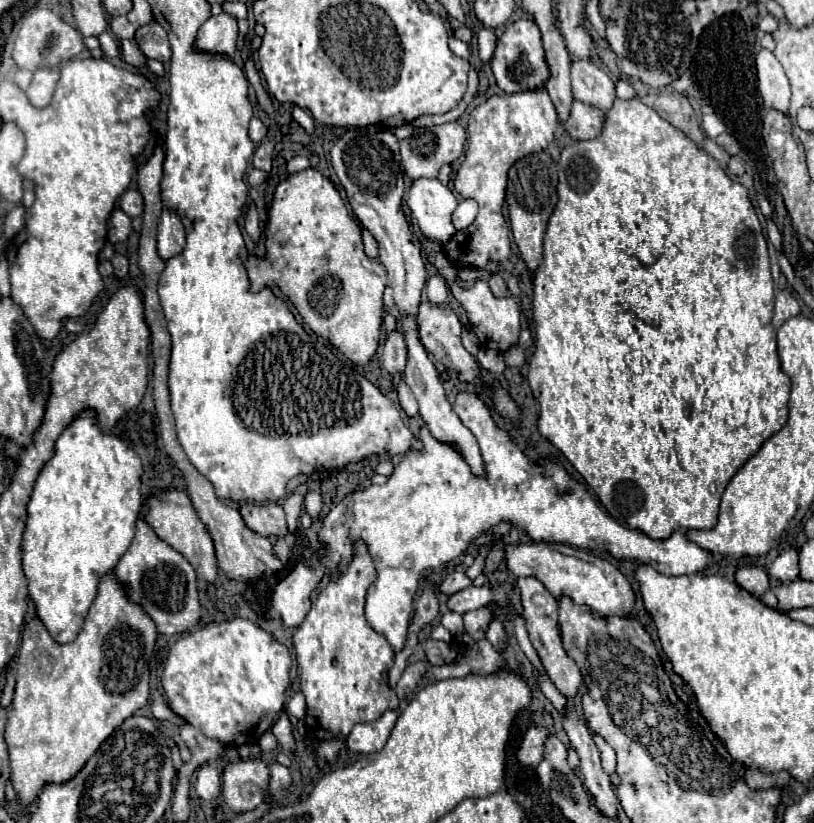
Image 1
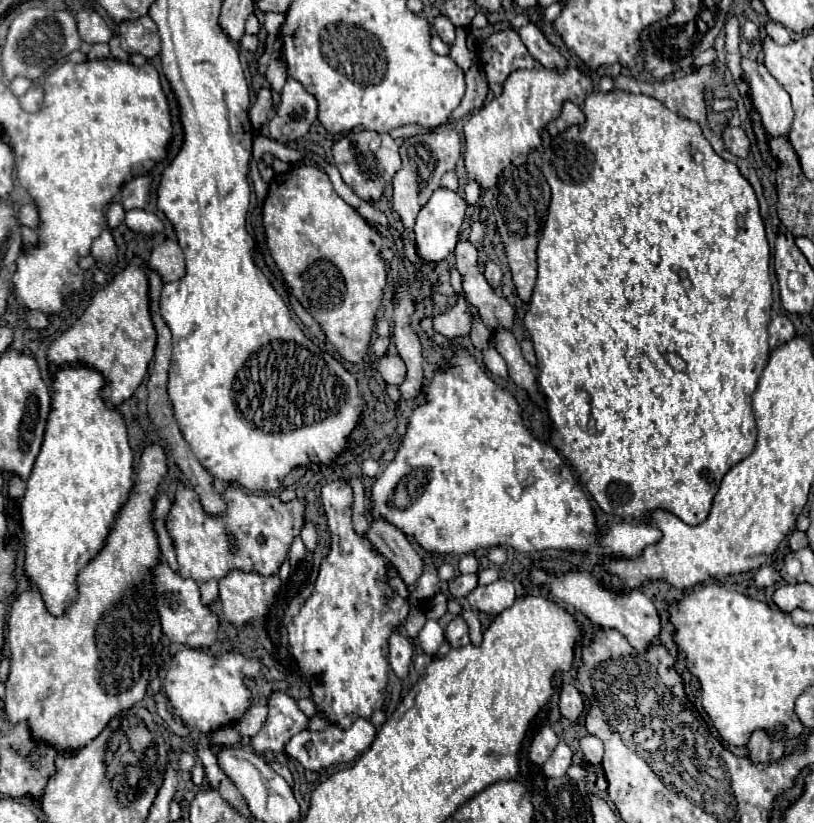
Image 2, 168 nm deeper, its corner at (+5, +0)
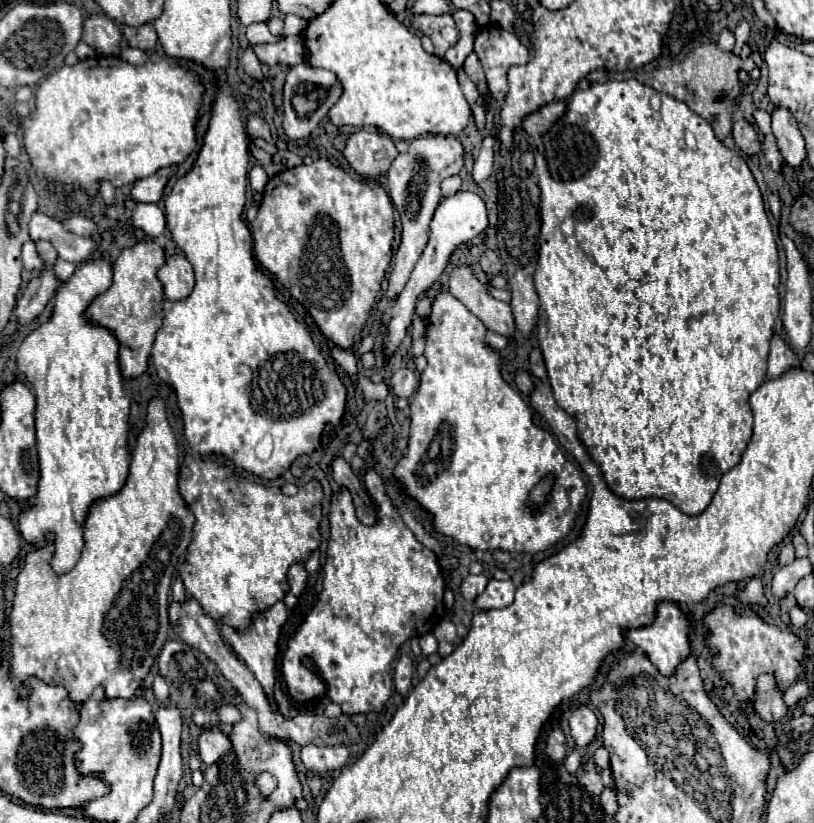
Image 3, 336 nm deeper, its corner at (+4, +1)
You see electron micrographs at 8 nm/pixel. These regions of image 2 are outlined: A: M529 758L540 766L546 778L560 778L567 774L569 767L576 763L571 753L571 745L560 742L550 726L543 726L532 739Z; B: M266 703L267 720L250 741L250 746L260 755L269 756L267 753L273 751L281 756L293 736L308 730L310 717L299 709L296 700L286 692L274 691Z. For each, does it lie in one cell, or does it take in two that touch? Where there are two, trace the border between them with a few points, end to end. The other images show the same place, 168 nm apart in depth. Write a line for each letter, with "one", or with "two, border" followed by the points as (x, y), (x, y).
A: two, border (559, 741), (550, 754), (541, 767)
B: one

